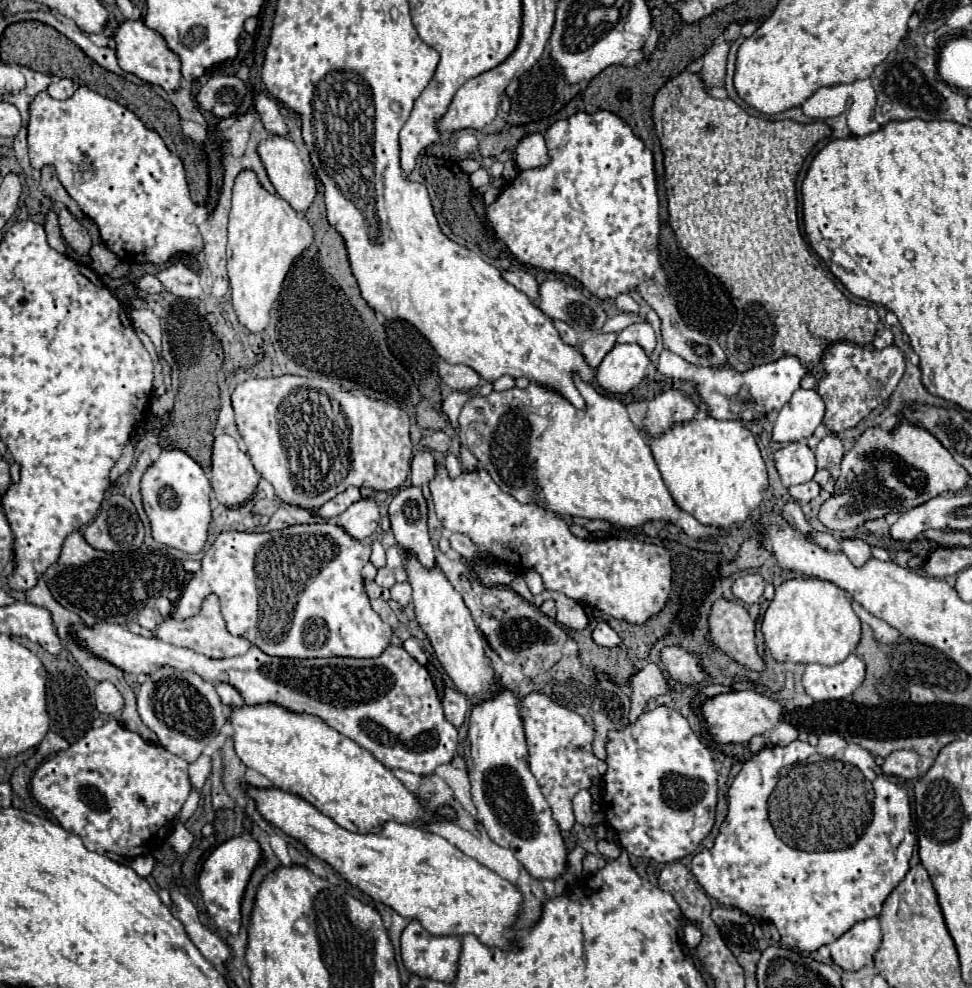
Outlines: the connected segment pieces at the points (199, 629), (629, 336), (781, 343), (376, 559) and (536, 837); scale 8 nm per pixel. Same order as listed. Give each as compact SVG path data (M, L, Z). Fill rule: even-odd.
M208 596L208 598L204 600L200 614L196 614L196 616L192 616L192 618L186 618L186 620L174 620L174 618L170 616L170 618L166 618L160 626L156 626L152 632L154 632L154 638L158 638L158 640L162 640L162 642L196 650L198 654L204 654L204 656L208 656L208 658L232 658L232 656L242 656L242 654L246 654L248 648L252 646L246 638L232 636L232 634L226 630L226 622L224 622L224 618L222 618L220 604L218 604L218 598L216 598L216 596Z
M632 324L628 328L624 328L620 334L618 334L618 344L622 342L634 342L634 344L640 344L644 348L646 354L652 354L654 348L656 348L656 332L650 324Z
M692 72L678 74L658 90L652 120L664 152L670 228L686 254L730 290L730 298L736 306L738 326L728 332L728 352L748 368L792 354L812 370L820 362L826 346L834 342L848 340L860 346L870 344L880 322L878 312L872 306L850 302L836 284L826 278L822 264L810 254L798 228L796 176L812 148L832 134L830 126L822 120L798 124L794 120L770 122L754 118L734 100L712 98L704 88L702 76ZM722 174L728 174L728 180L720 180Z
M378 540L372 542L372 556L370 556L370 562L376 566L376 568L382 568L386 566L386 556L384 556L384 548Z
M502 690L494 700L488 700L484 704L476 704L470 714L470 730L468 740L472 746L470 758L472 764L468 768L470 784L472 784L472 800L478 810L478 822L484 826L488 836L502 848L508 848L514 852L514 856L520 860L520 864L534 876L534 878L558 878L566 868L566 848L564 840L560 836L558 824L552 818L550 806L544 800L540 786L536 778L532 776L528 768L528 748L522 728L522 718L516 708L516 696L510 690Z

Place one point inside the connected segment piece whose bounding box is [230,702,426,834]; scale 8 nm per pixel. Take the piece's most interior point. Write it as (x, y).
(300, 753)

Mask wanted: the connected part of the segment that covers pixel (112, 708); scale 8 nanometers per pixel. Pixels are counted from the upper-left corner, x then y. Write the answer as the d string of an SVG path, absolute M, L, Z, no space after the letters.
M100 682L96 688L96 708L102 714L118 714L124 706L124 698L112 682Z

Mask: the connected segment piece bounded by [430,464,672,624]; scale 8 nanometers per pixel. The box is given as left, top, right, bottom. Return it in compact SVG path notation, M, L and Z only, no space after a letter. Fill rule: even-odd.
M438 464L436 474L430 482L430 492L442 526L446 526L452 532L470 536L478 544L480 552L492 558L498 558L500 562L506 562L506 564L510 562L510 566L518 574L522 574L524 568L536 570L542 576L546 590L564 592L568 598L576 602L596 606L604 614L632 624L644 624L650 616L658 614L670 596L672 568L670 568L670 554L666 548L646 544L640 540L624 540L624 538L590 540L590 542L580 540L568 532L568 524L560 516L544 510L538 504L520 504L510 494L504 494L498 488L498 484L490 478L490 474L482 468L472 472L462 472L456 480L450 480L446 474L446 468Z

